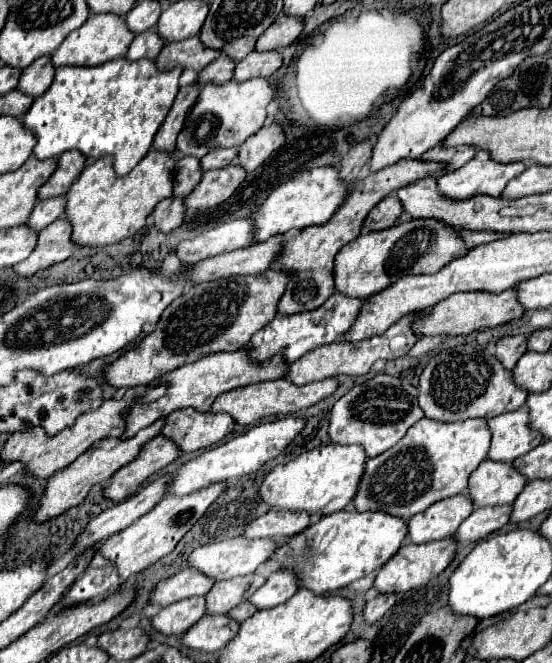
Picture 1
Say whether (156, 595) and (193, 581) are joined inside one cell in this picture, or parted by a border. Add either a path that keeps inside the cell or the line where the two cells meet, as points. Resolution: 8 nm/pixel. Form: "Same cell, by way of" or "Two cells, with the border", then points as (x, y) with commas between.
Same cell, by way of (175, 588)

